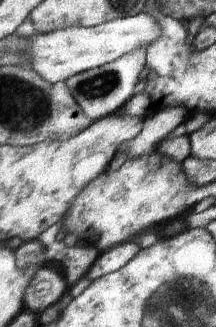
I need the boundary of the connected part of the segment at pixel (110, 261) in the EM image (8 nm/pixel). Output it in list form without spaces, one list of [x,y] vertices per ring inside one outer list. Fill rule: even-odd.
[[[131,241],[120,243],[108,251],[98,254],[92,267],[85,275],[88,279],[96,280],[106,274],[112,273],[128,263],[140,251],[141,247]]]

